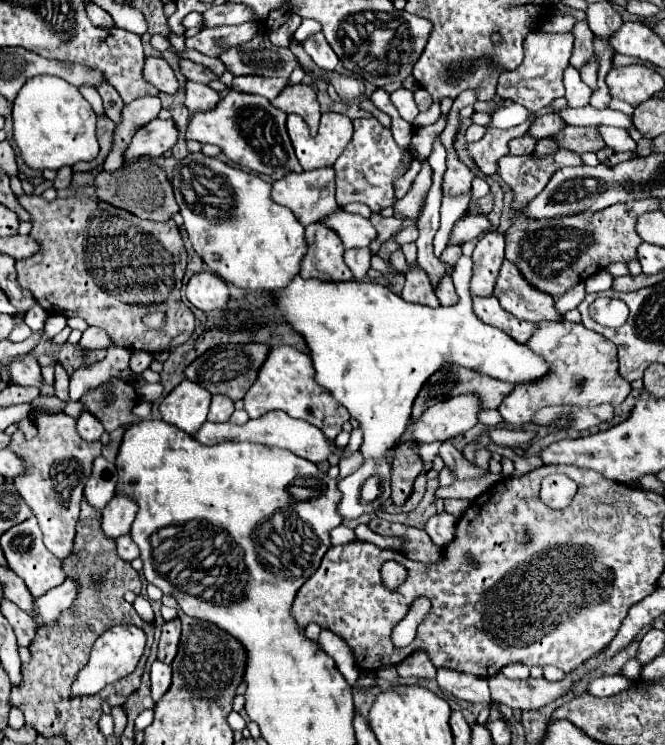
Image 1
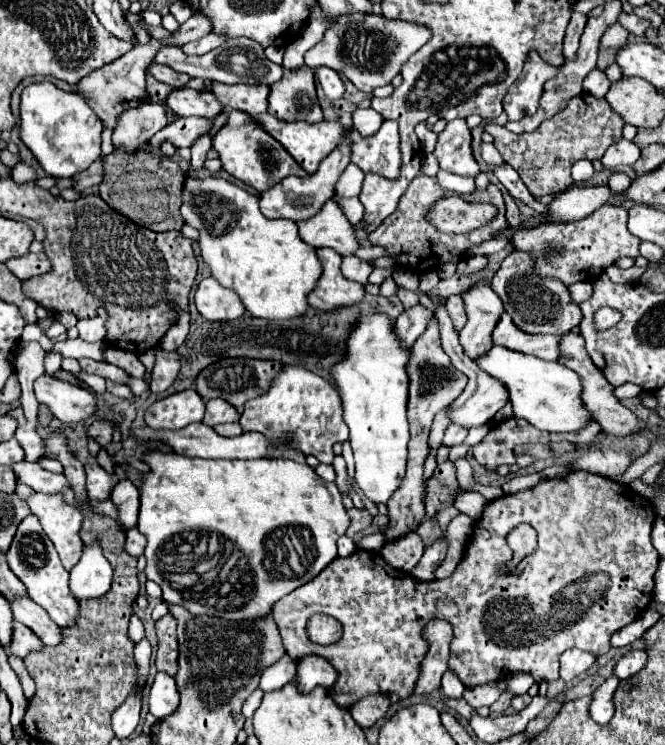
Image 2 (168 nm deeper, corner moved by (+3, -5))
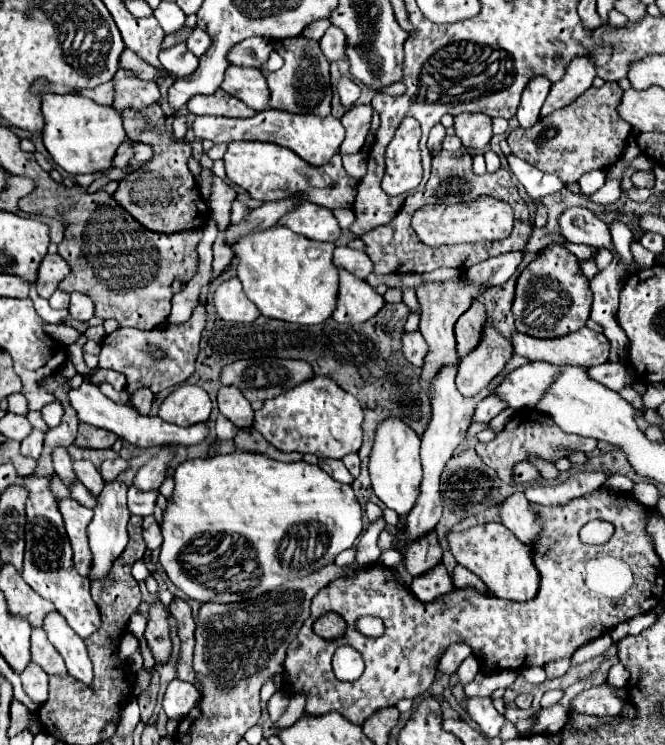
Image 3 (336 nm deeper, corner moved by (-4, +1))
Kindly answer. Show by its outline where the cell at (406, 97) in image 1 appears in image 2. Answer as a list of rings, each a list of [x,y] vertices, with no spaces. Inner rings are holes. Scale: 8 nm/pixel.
[[[426,124],[416,126],[416,134],[418,134],[418,138],[420,138],[422,146],[424,146],[424,152],[428,152],[428,154],[430,154],[430,152],[436,148],[438,134],[434,134],[432,130],[428,130],[428,128],[426,128]]]

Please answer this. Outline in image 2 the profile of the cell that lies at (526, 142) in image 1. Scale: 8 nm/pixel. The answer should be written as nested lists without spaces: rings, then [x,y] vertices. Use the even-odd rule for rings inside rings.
[[[584,92],[580,96],[574,96],[560,114],[544,120],[540,128],[532,134],[514,134],[496,124],[488,124],[486,132],[494,136],[494,146],[498,148],[506,164],[510,164],[520,174],[530,194],[540,198],[570,188],[572,164],[582,158],[590,162],[600,160],[604,152],[622,138],[622,126],[624,120],[616,116],[616,112],[608,106],[604,98],[596,98]]]

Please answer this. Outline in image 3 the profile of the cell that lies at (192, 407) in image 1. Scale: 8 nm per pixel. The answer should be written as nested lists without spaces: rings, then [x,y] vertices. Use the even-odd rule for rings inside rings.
[[[183,384],[173,390],[159,406],[159,418],[177,426],[193,426],[205,422],[211,414],[211,400],[199,386]]]

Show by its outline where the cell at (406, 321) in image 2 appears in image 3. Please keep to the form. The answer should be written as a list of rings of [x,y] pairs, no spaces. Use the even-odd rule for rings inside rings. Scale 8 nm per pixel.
[[[405,332],[401,336],[401,340],[403,340],[403,354],[405,354],[405,358],[413,366],[419,368],[423,364],[425,354],[427,354],[427,344],[425,344],[421,332]]]

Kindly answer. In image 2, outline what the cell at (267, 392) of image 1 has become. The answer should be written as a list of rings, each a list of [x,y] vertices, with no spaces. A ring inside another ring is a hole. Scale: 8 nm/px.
[[[284,366],[266,394],[248,400],[240,416],[240,426],[246,432],[260,432],[276,442],[290,438],[294,450],[312,454],[326,464],[332,464],[334,460],[332,446],[348,440],[348,426],[342,418],[342,402],[336,388],[318,374],[300,366]]]

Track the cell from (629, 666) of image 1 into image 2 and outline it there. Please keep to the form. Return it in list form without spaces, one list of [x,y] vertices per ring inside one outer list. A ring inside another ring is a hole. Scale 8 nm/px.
[[[610,676],[602,686],[596,688],[596,692],[592,694],[592,702],[590,702],[590,716],[594,722],[598,724],[606,724],[612,716],[614,716],[614,704],[612,704],[612,696],[618,688],[620,680],[616,676]]]

